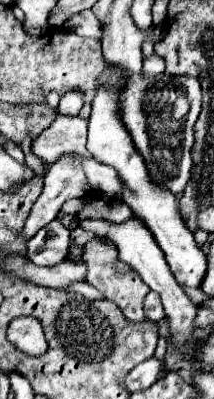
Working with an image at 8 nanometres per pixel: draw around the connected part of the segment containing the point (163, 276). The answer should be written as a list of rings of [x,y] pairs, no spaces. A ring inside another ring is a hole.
[[[132,217],[132,221],[124,221],[124,223],[110,223],[110,221],[102,221],[102,219],[80,219],[78,225],[84,231],[92,231],[92,233],[96,233],[100,237],[110,237],[114,241],[114,245],[118,247],[118,251],[120,251],[120,261],[132,265],[132,269],[136,269],[140,273],[142,281],[162,297],[166,319],[170,323],[168,343],[174,347],[174,351],[186,351],[192,343],[196,343],[194,317],[196,317],[198,305],[194,305],[188,299],[188,295],[180,289],[180,285],[176,283],[174,275],[170,273],[170,267],[168,267],[163,251],[156,243],[149,229],[144,227],[144,223],[140,219],[136,219],[136,217]]]

